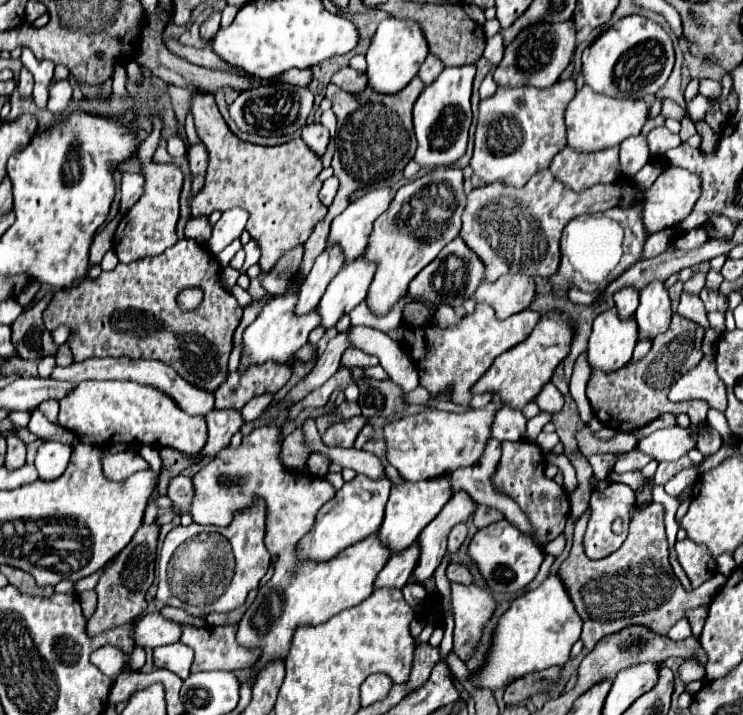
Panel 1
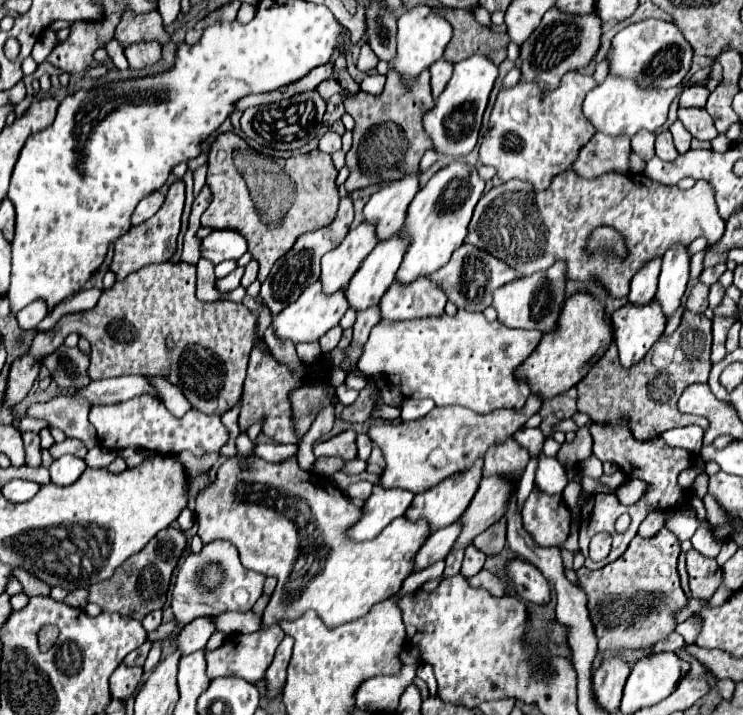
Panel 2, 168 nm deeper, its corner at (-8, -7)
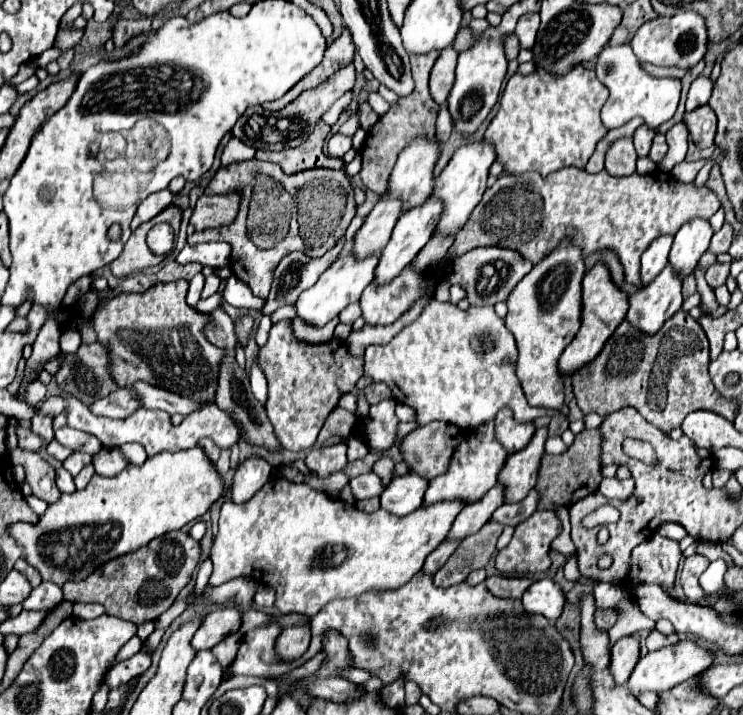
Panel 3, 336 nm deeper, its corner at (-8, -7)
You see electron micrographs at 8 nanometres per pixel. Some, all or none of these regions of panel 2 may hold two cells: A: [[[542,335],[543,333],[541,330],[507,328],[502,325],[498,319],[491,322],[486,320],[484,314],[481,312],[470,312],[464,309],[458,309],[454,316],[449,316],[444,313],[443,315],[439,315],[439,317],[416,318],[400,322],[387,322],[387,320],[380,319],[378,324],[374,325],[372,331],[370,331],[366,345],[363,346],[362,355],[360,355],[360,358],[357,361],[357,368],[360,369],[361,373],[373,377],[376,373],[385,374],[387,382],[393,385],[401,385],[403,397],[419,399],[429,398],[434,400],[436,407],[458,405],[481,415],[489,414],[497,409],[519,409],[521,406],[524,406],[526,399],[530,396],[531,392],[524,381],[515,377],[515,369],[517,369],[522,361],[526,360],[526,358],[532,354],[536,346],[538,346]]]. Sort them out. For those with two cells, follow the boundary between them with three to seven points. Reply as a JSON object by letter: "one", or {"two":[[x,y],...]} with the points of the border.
{"A":"one"}

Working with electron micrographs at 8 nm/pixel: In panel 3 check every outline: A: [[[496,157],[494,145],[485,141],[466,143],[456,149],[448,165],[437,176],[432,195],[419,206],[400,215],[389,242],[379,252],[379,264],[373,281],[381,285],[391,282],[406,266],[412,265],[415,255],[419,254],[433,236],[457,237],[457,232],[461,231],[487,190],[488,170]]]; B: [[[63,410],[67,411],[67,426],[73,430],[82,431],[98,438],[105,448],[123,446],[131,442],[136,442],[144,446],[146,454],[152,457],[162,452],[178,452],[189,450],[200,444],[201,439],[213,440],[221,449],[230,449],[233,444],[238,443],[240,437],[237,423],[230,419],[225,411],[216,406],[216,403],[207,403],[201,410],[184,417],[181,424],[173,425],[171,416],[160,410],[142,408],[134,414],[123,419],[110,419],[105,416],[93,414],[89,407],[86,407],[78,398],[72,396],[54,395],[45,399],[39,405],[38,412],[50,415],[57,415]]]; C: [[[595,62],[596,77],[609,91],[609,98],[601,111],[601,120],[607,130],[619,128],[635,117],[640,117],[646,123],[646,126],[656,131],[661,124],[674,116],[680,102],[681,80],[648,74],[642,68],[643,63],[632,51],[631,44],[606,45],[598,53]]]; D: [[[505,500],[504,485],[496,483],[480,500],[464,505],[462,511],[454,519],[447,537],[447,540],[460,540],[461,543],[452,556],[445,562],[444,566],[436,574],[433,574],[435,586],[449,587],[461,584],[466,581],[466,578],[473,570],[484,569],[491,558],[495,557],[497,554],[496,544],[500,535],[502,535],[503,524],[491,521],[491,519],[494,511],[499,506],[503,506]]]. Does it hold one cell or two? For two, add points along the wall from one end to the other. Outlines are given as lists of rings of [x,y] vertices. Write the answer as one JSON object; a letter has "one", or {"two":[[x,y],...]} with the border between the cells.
{"A":{"two":[[432,195],[442,204],[441,214],[434,225],[434,232],[436,234]]},"B":"one","C":"one","D":{"two":[[490,521],[484,523],[474,533],[460,540]]}}

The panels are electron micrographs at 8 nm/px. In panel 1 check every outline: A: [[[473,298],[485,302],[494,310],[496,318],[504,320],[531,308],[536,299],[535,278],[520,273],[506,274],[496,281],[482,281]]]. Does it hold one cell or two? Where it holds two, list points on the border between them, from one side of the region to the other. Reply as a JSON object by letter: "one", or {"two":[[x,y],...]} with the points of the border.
{"A":"one"}

